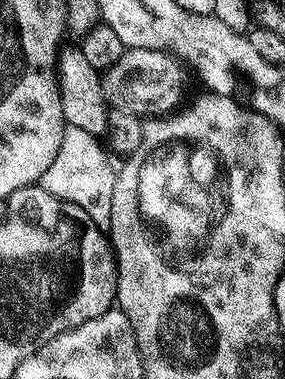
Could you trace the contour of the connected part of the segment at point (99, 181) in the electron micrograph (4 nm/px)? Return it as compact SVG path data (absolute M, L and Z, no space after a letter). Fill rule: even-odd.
M65 125L62 148L58 148L58 156L54 156L54 164L46 168L38 184L60 202L69 207L77 206L81 210L79 211L81 215L88 214L87 221L91 225L104 228L110 220L110 200L114 197L117 171L114 166L112 170L111 164L108 163L109 155L105 149L102 146L100 148L95 142L97 142L95 135Z

